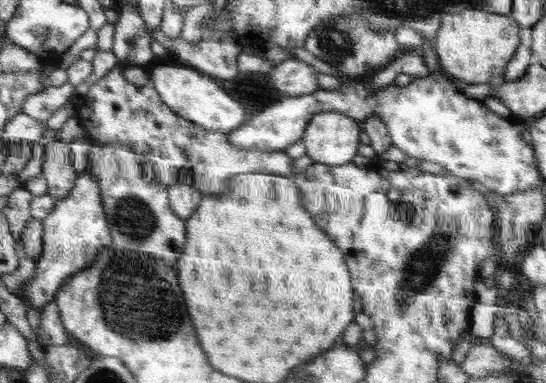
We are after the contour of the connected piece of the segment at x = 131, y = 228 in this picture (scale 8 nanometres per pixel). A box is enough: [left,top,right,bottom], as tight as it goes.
[85,143,186,264]

